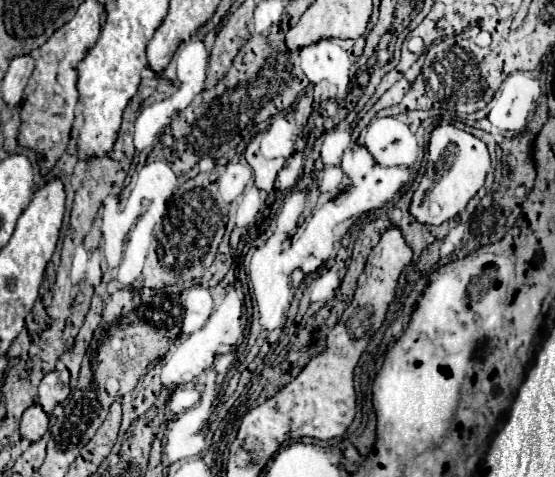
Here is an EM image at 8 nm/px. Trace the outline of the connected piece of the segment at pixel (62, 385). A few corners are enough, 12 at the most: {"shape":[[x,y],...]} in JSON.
{"shape":[[68,369],[40,381],[38,403],[50,413],[70,393]]}

